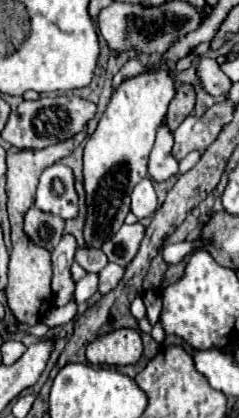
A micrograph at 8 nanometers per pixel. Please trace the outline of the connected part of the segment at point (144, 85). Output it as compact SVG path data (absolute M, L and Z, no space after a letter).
M146 66L138 76L124 78L110 96L98 128L84 146L84 188L88 204L84 240L88 246L100 248L124 224L130 212L132 188L148 174L148 156L174 94L176 86L170 72L166 68L152 70Z

